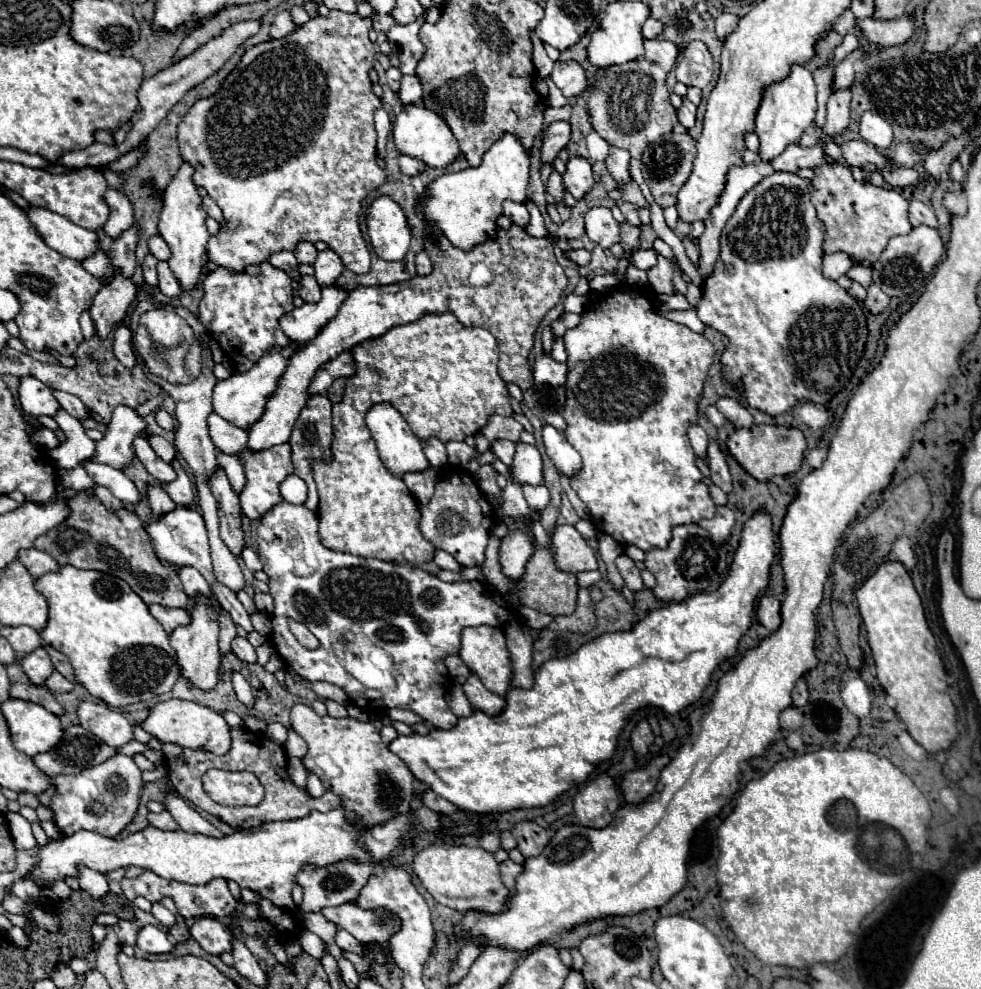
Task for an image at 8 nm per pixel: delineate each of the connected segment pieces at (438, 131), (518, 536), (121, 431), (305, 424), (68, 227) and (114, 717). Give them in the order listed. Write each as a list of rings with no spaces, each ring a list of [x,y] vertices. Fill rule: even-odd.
[[[406,104],[402,108],[402,112],[394,120],[394,142],[402,154],[420,158],[428,166],[436,168],[446,168],[460,154],[458,140],[454,138],[446,120],[440,114],[424,108],[424,104]]]
[[[504,518],[504,522],[508,524],[510,534],[504,536],[504,540],[500,544],[498,562],[500,562],[500,570],[504,572],[504,576],[510,582],[516,582],[524,574],[526,562],[534,550],[532,532],[520,532],[518,526],[510,518]]]
[[[116,406],[108,430],[100,442],[96,442],[96,456],[92,460],[124,468],[132,456],[134,436],[146,436],[146,422],[128,406]]]
[[[314,394],[308,404],[300,410],[300,416],[292,428],[292,436],[290,436],[290,446],[292,446],[292,464],[294,464],[294,474],[300,476],[306,484],[308,484],[308,500],[304,502],[306,508],[310,508],[312,512],[316,512],[318,506],[318,494],[316,494],[316,484],[312,478],[312,470],[310,470],[310,460],[330,460],[330,442],[332,442],[332,402],[322,396],[322,394]]]
[[[30,206],[24,210],[30,224],[34,224],[38,236],[56,252],[84,260],[98,250],[98,234],[72,224],[68,218],[50,212],[40,206]]]
[[[80,702],[78,706],[80,726],[88,728],[96,738],[118,748],[132,740],[132,726],[120,714],[98,702]]]

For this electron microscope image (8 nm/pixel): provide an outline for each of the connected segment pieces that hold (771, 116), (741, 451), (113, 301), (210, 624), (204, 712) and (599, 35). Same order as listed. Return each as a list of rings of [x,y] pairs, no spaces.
[[[792,64],[788,76],[784,76],[776,84],[768,84],[762,90],[760,108],[756,112],[756,134],[760,138],[758,156],[762,162],[768,162],[784,152],[784,148],[792,142],[798,142],[802,132],[814,124],[816,116],[816,86],[802,64]]]
[[[752,426],[736,430],[728,436],[726,448],[730,456],[756,480],[764,482],[770,476],[788,476],[794,474],[802,464],[802,454],[806,450],[806,438],[796,428],[784,428],[784,426]]]
[[[116,276],[108,286],[94,296],[90,306],[90,316],[94,320],[96,336],[100,340],[108,338],[114,324],[122,322],[130,304],[136,300],[136,284],[130,278]]]
[[[196,596],[194,604],[190,608],[190,622],[184,628],[176,628],[176,632],[172,632],[172,636],[170,636],[172,648],[178,654],[178,664],[182,668],[182,674],[192,684],[196,684],[198,688],[204,688],[204,690],[214,688],[214,684],[218,680],[218,668],[220,668],[220,648],[218,648],[218,630],[220,630],[218,626],[220,624],[216,624],[216,620],[214,620],[216,610],[220,612],[220,606],[212,604],[210,596],[204,596],[204,598]]]
[[[186,700],[160,702],[150,708],[148,718],[140,726],[148,734],[158,738],[162,744],[178,744],[184,748],[204,748],[214,754],[224,754],[230,750],[230,726],[216,710],[194,702],[186,702]]]
[[[612,2],[606,8],[606,16],[602,18],[598,30],[590,36],[590,44],[586,48],[588,62],[606,68],[612,64],[626,64],[630,60],[638,60],[644,54],[644,38],[640,34],[640,26],[646,22],[650,16],[650,10],[642,2]]]

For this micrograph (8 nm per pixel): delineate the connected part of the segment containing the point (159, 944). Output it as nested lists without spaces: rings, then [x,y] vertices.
[[[144,926],[138,932],[136,944],[140,950],[148,954],[166,954],[174,950],[174,944],[168,940],[168,936],[158,926]]]

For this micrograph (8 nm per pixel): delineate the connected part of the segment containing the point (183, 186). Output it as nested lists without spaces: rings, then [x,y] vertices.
[[[182,162],[182,166],[178,168],[176,176],[170,180],[168,188],[164,190],[162,196],[162,214],[160,214],[160,236],[166,240],[166,244],[170,246],[170,260],[168,266],[174,272],[174,276],[178,278],[182,290],[190,290],[198,278],[200,278],[200,270],[204,266],[204,256],[206,256],[206,244],[208,244],[208,230],[206,230],[206,212],[202,208],[202,198],[198,194],[198,186],[192,180],[192,172],[194,168],[188,162]]]

